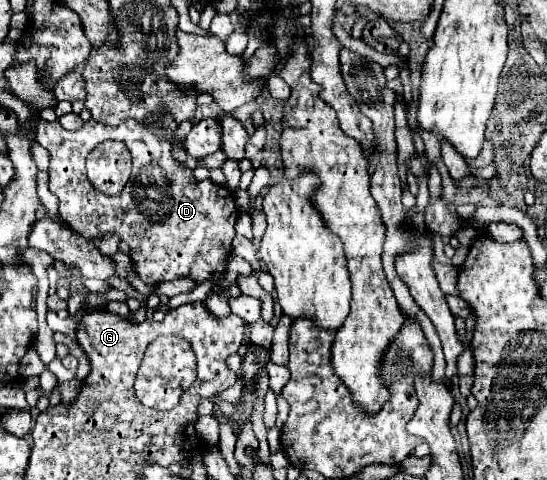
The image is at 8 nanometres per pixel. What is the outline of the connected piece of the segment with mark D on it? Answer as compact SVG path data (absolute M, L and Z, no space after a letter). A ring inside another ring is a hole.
M94 119L86 121L80 131L68 131L60 125L60 121L38 121L36 127L36 141L50 151L50 191L60 201L60 217L64 223L76 231L78 235L84 235L86 239L94 239L102 231L110 231L118 235L122 241L130 245L130 259L140 275L140 279L148 285L172 281L176 277L192 277L198 283L206 281L210 275L220 275L224 271L226 259L232 255L232 239L234 239L234 225L238 219L238 209L234 205L234 197L224 185L216 185L212 181L196 181L192 171L184 169L172 159L172 143L166 141L158 131L148 131L144 125L140 125L134 119L126 119L118 127L104 127L102 123L96 123ZM114 139L122 141L134 159L132 177L126 185L126 189L120 195L104 195L96 191L96 187L86 177L86 157L88 153L102 141Z

